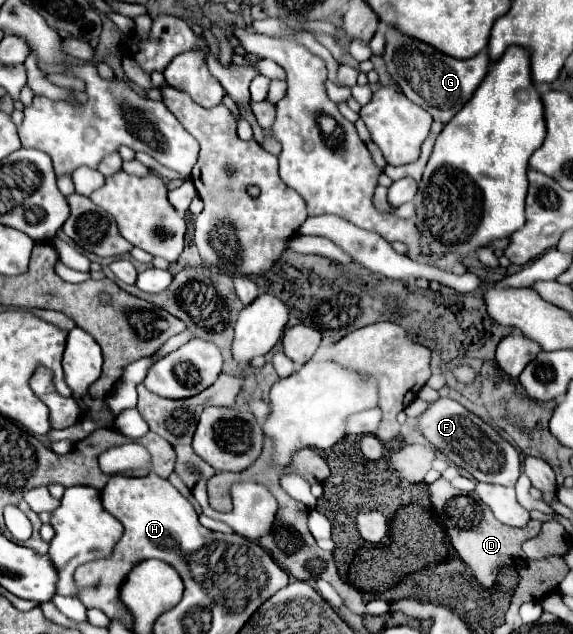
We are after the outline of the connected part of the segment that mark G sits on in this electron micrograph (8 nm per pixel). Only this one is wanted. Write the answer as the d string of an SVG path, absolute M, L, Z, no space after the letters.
M387 26L385 64L391 80L401 88L401 92L409 100L425 108L435 120L441 120L443 124L447 124L465 106L465 102L473 96L481 80L485 78L489 68L489 56L487 52L481 52L467 60L451 58L435 50L433 46L403 34L399 28Z

